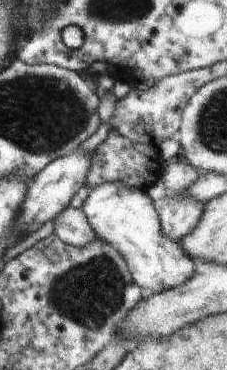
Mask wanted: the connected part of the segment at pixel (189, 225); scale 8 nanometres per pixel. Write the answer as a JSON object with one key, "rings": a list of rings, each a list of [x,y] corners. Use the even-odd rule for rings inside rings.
{"rings":[[[166,191],[166,196],[153,201],[161,222],[161,231],[170,240],[180,242],[199,223],[204,203],[197,202],[184,192]]]}

